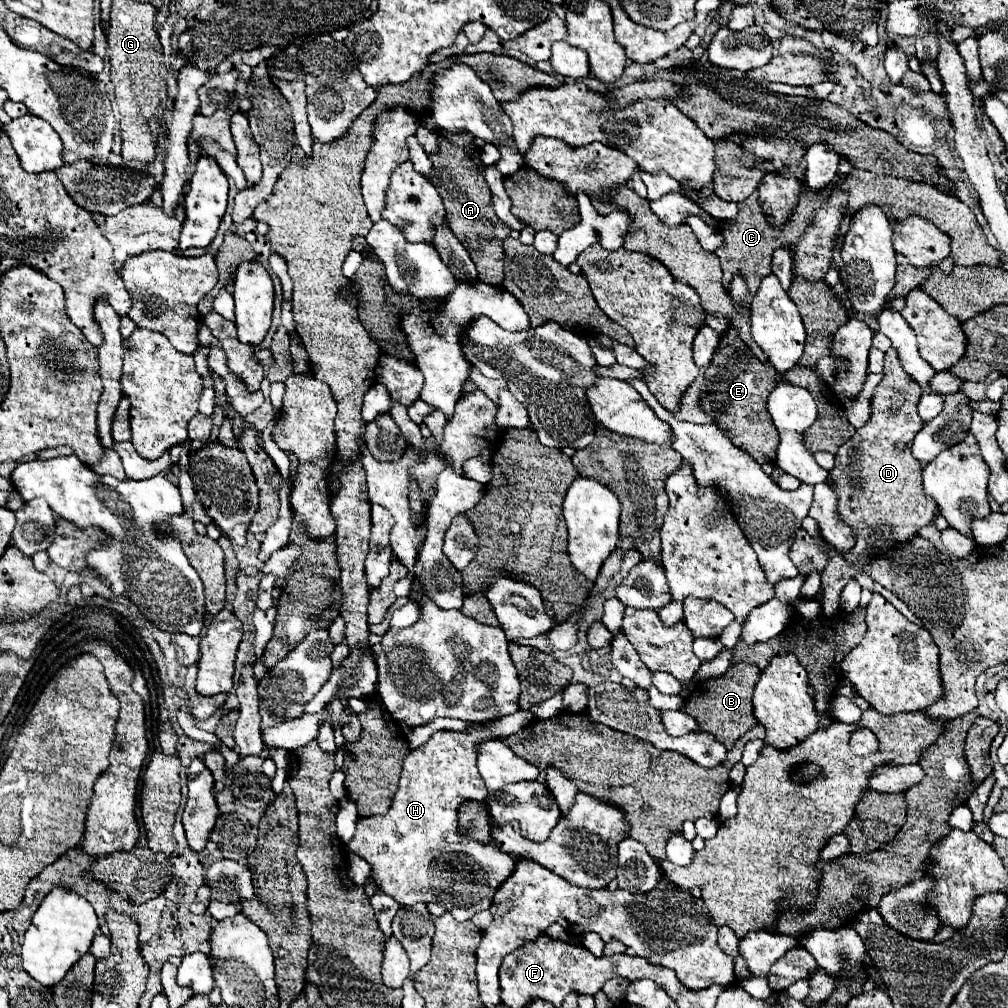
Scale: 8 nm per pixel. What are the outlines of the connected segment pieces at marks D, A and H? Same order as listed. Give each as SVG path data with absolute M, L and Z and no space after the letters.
M896 350L885 353L884 378L872 396L872 414L864 428L856 430L836 454L836 466L830 470L832 488L838 496L840 518L856 532L852 552L844 554L848 564L872 562L896 544L912 540L920 528L932 522L936 504L922 492L922 466L912 456L910 444L916 432L924 426L916 406L920 400L920 386L910 382L902 370Z
M434 130L438 134L440 150L436 154L430 154L430 160L434 164L434 172L430 176L430 182L440 192L444 206L446 206L446 220L456 238L462 246L466 246L470 258L474 260L480 282L502 286L504 280L504 252L502 242L510 236L510 228L498 220L494 208L492 208L492 194L484 180L486 166L480 160L480 148L472 146L472 134L468 132L444 132Z
M518 710L510 716L498 718L486 730L472 732L436 732L424 746L408 752L404 758L404 770L400 774L400 786L394 794L392 806L384 816L364 816L356 822L356 834L348 842L348 848L364 858L372 866L372 876L378 888L392 896L402 906L412 906L416 902L434 902L444 906L458 922L470 920L476 912L488 910L498 886L512 874L514 856L498 850L494 844L480 844L470 840L456 830L456 808L466 800L486 800L488 790L476 768L476 746L484 740L506 738L530 724L532 714L528 710Z

